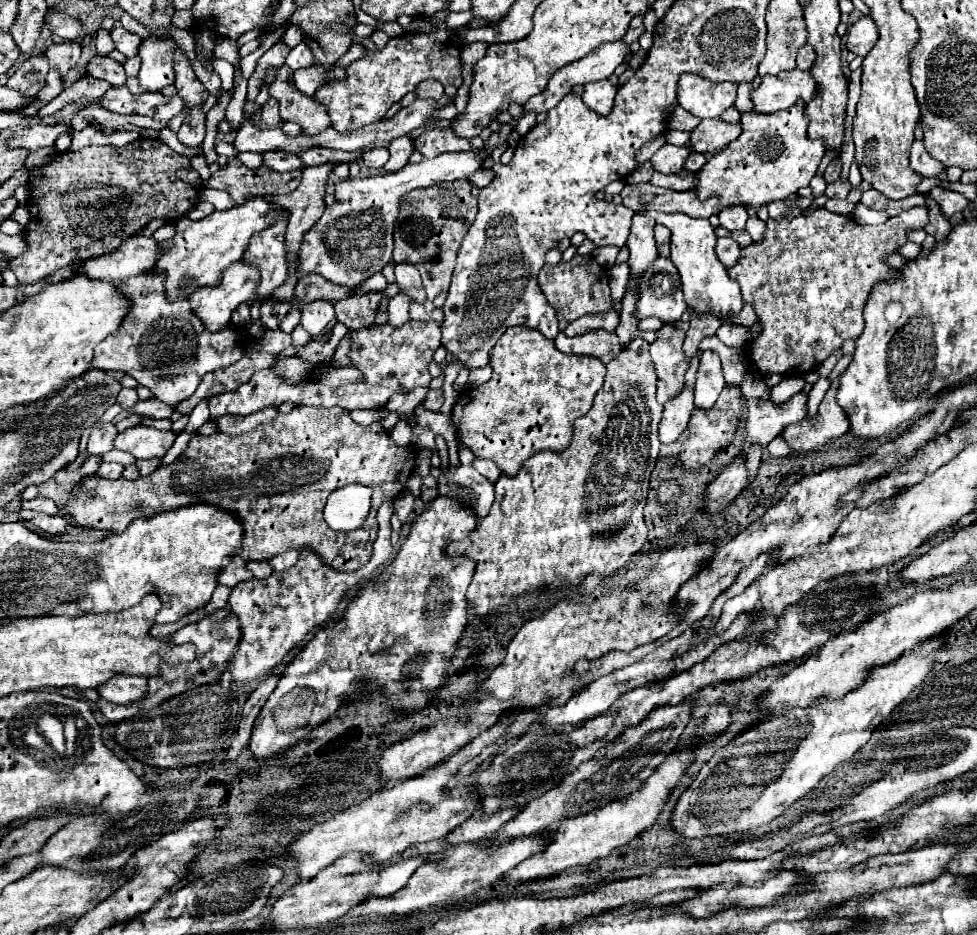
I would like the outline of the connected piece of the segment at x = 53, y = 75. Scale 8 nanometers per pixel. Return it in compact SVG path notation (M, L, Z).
M52 68L46 77L45 86L40 90L40 94L38 94L38 100L36 100L32 106L28 104L24 110L16 110L16 114L22 114L22 116L36 116L38 110L40 110L44 104L48 104L52 98L56 98L60 92L62 92L60 72L58 72L56 68Z

